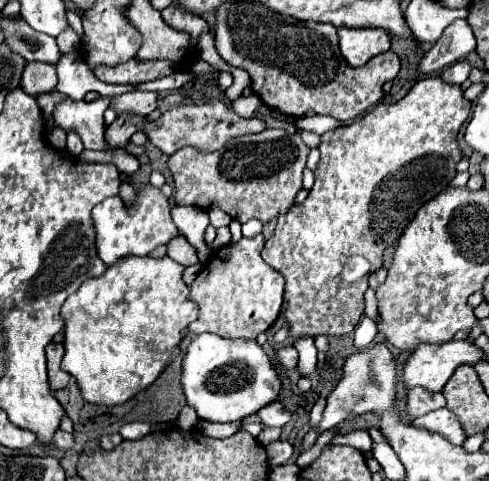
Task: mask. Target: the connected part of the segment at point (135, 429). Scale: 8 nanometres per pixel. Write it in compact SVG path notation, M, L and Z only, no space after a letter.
M130 422L124 424L124 440L140 440L150 432L150 424L146 422Z

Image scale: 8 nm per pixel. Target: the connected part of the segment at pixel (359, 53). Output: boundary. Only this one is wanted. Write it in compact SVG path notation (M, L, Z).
M340 28L338 38L340 52L352 68L362 66L372 56L390 50L390 36L380 28Z

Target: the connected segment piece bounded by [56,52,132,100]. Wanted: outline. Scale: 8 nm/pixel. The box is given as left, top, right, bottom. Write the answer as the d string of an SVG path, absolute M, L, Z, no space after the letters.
M78 52L72 54L60 54L60 60L56 64L58 70L58 86L56 90L70 96L72 100L82 100L86 92L96 90L102 96L116 96L132 90L130 86L110 86L100 82L90 68L86 68L86 62L82 58L76 58Z

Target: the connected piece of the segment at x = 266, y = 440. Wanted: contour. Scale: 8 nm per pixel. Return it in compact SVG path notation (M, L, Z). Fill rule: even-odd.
M264 428L260 434L258 434L258 442L262 444L262 446L268 446L270 442L274 442L280 438L280 428Z

